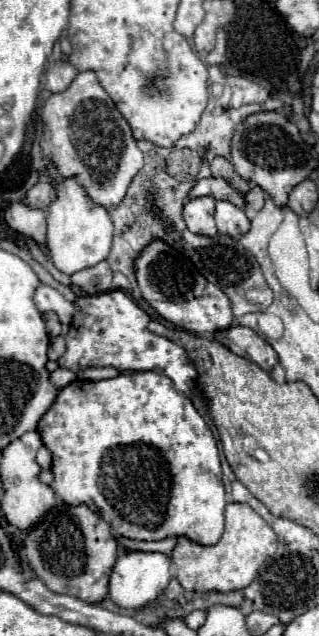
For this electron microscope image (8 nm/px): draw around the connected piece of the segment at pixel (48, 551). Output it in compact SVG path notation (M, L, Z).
M59 502L43 520L23 534L21 552L47 588L97 604L107 596L109 574L117 556L117 540L103 516L87 504L69 506Z

